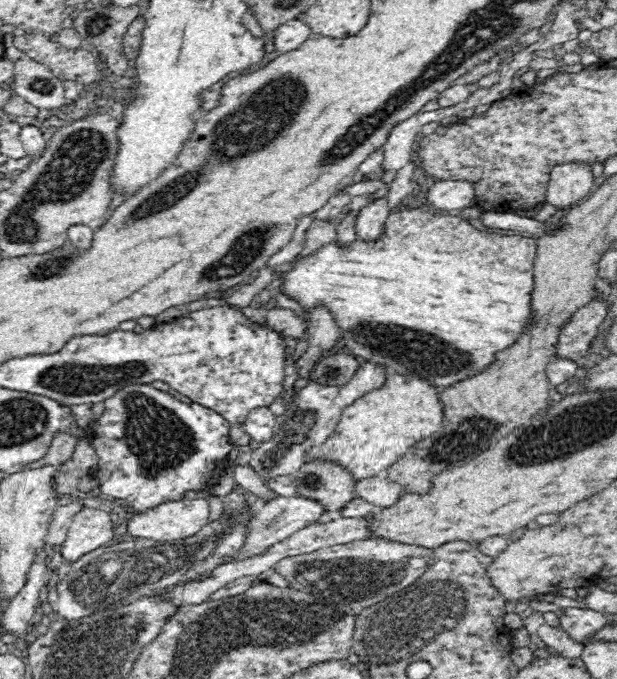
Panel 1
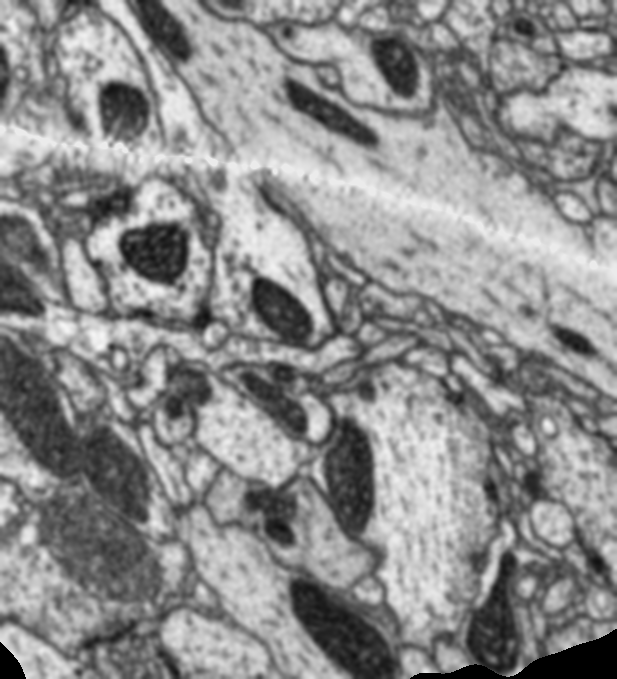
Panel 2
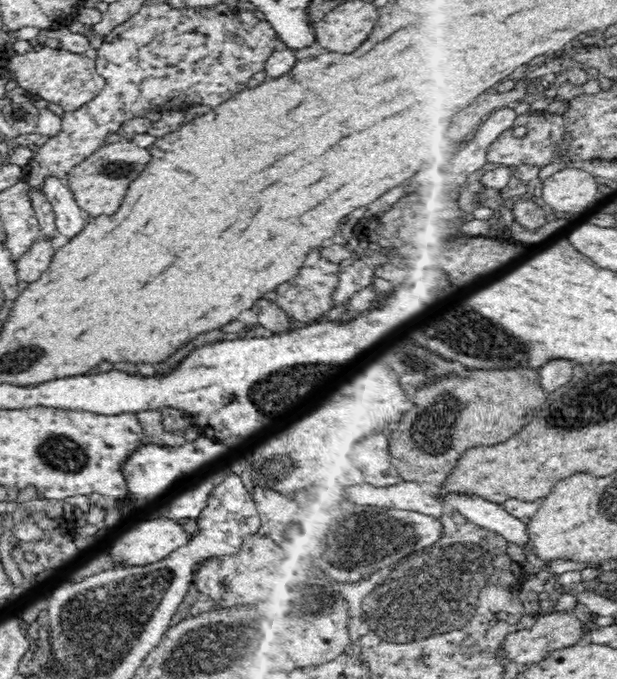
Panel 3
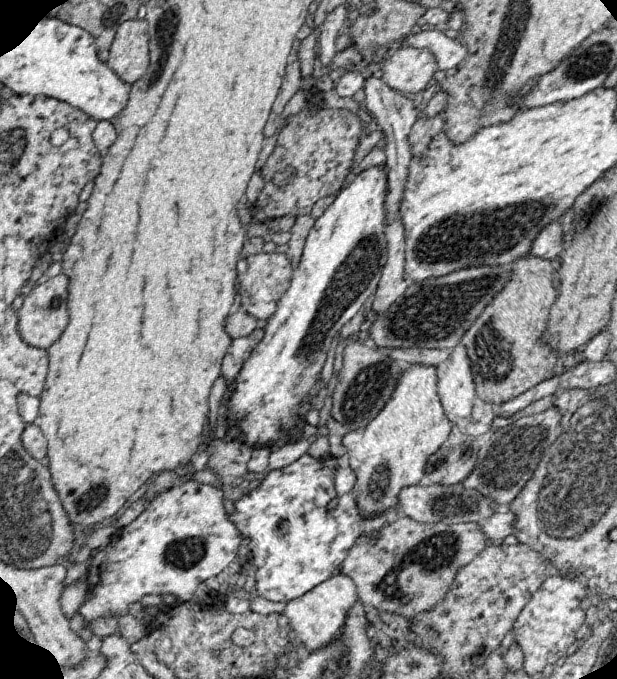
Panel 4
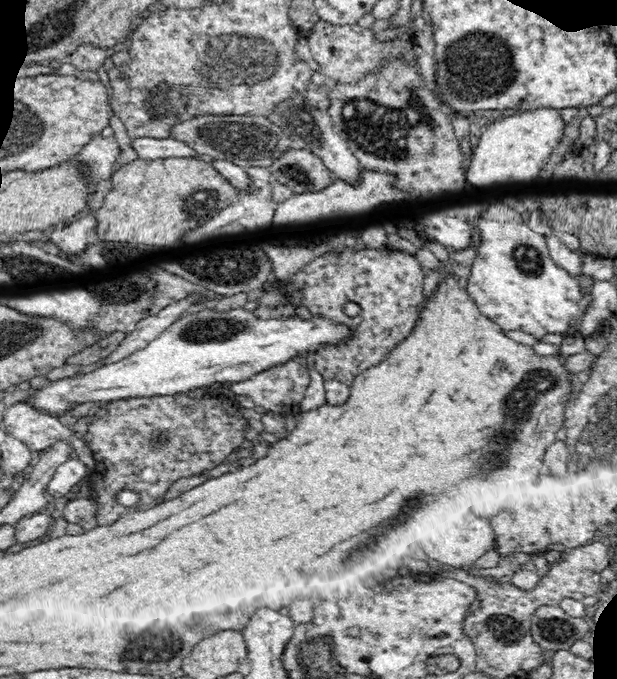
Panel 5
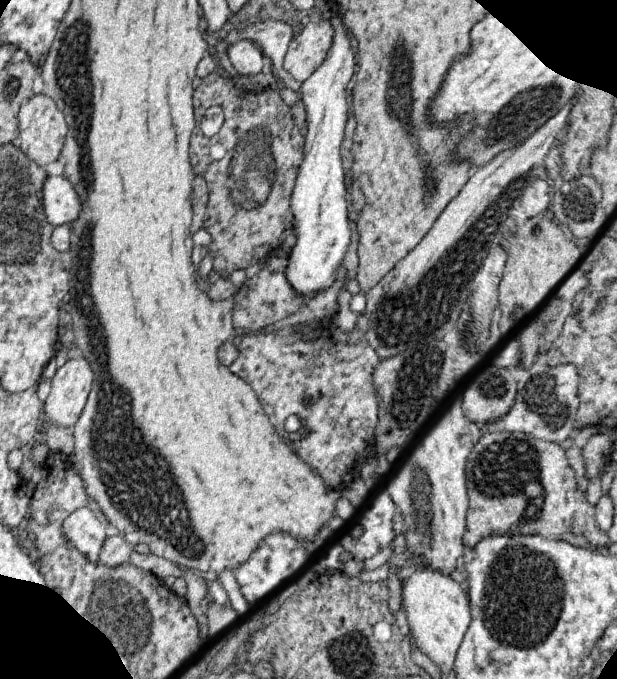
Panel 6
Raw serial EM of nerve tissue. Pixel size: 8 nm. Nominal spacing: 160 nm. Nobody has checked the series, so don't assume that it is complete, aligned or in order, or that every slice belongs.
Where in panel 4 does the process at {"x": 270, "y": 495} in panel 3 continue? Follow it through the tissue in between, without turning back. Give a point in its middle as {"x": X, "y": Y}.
{"x": 431, "y": 503}

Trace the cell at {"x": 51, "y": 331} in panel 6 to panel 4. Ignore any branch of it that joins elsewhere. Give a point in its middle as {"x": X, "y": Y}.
{"x": 13, "y": 191}

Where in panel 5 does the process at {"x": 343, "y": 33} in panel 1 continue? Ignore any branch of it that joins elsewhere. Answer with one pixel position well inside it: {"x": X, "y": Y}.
{"x": 219, "y": 654}

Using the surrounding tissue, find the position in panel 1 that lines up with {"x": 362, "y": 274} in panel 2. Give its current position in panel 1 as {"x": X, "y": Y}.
{"x": 263, "y": 272}

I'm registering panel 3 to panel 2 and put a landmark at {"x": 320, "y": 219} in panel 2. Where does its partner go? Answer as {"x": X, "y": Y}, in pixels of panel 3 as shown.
{"x": 201, "y": 311}

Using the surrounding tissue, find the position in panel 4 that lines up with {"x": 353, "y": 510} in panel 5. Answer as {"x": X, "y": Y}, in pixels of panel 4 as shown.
{"x": 138, "y": 260}

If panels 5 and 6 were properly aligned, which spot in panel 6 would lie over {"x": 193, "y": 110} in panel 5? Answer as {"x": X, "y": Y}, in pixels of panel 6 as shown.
{"x": 578, "y": 317}

